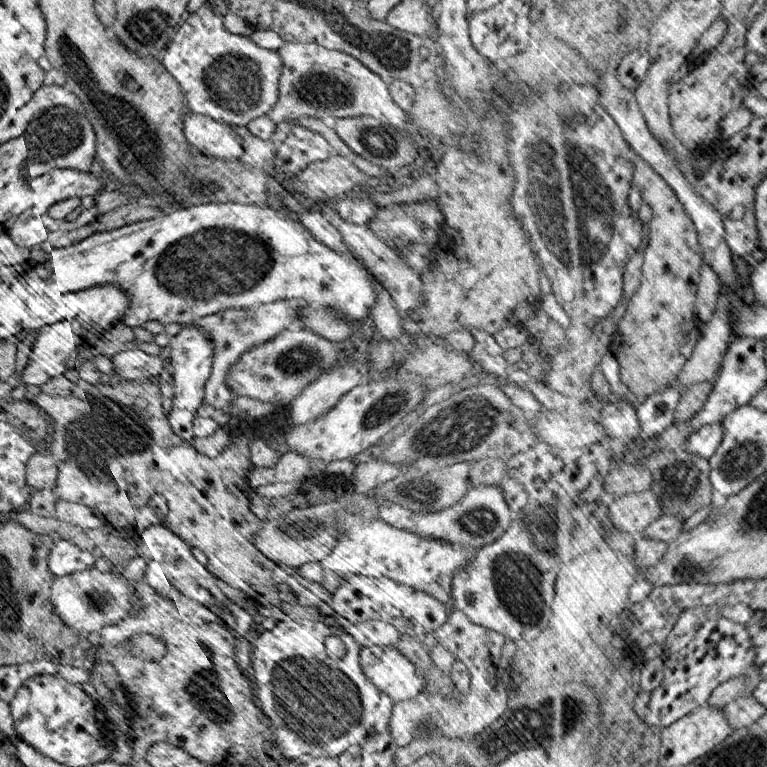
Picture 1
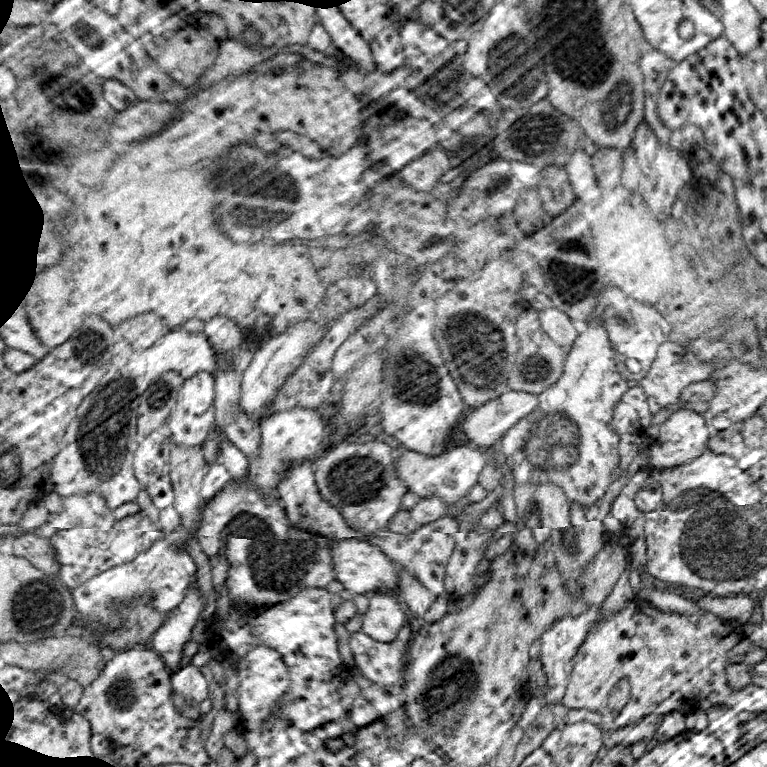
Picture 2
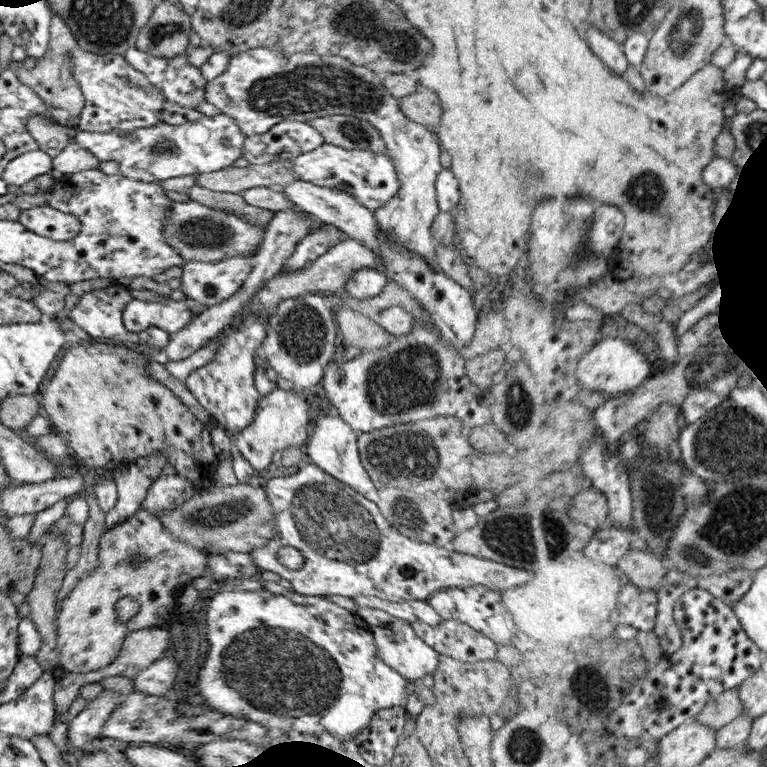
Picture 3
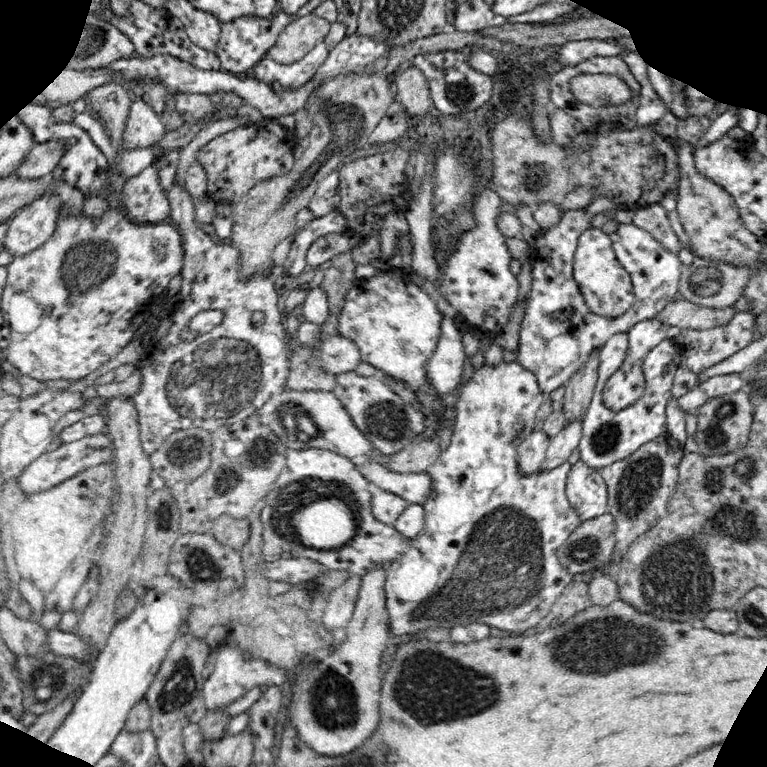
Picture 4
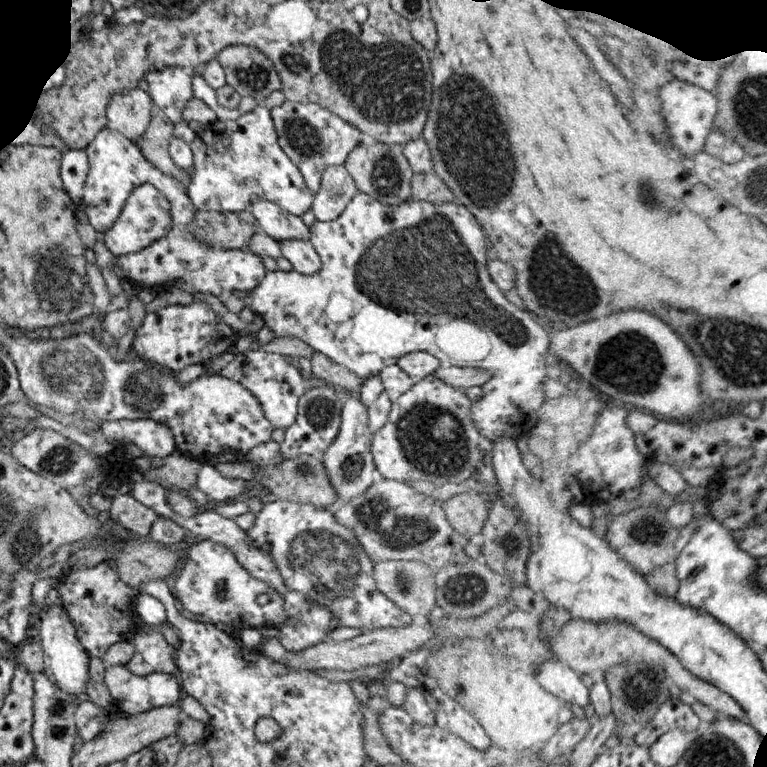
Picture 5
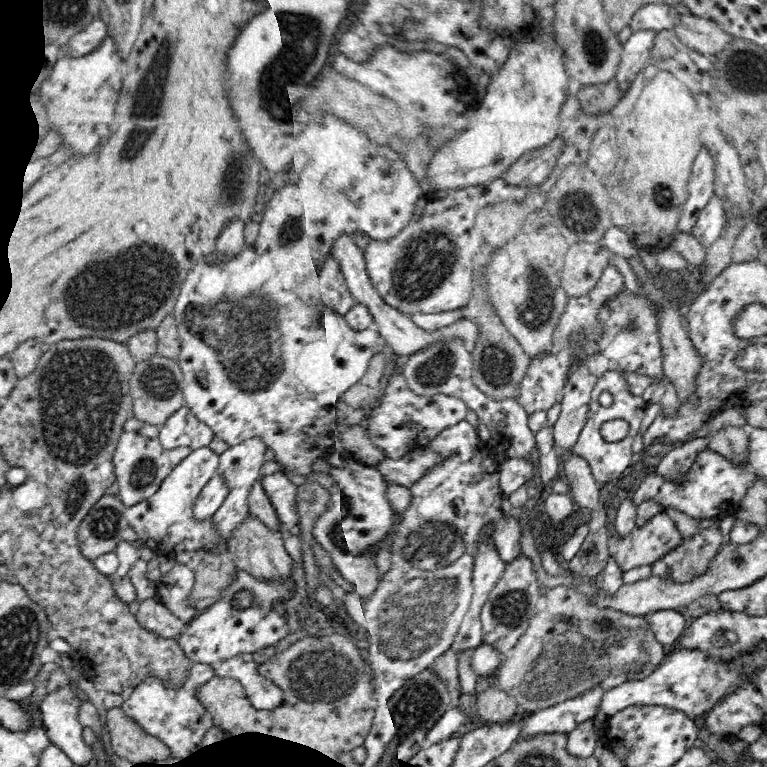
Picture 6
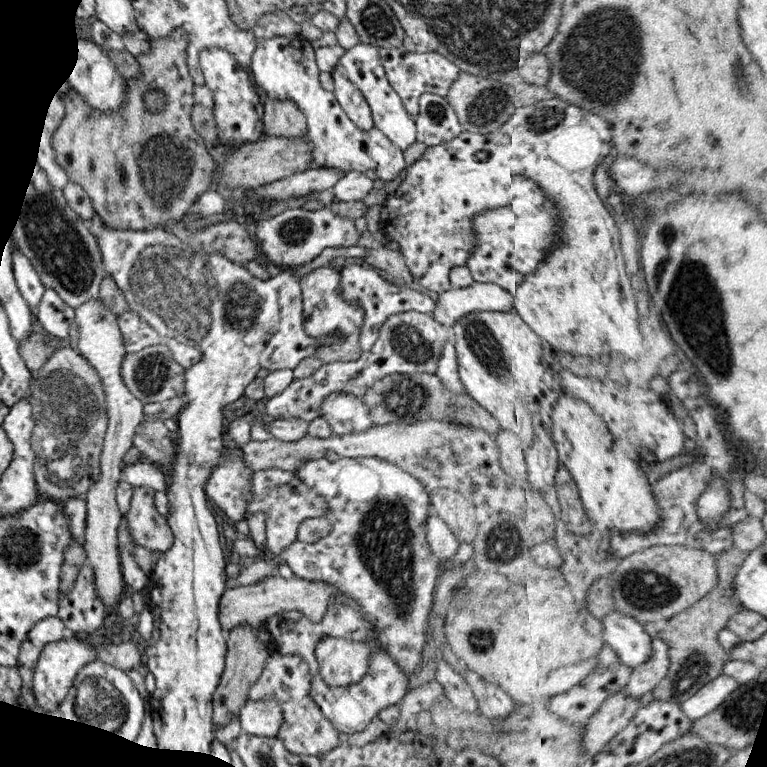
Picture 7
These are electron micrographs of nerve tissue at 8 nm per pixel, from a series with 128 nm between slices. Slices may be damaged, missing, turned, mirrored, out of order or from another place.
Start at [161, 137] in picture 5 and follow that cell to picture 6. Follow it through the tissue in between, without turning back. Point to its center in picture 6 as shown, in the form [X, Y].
[214, 572]

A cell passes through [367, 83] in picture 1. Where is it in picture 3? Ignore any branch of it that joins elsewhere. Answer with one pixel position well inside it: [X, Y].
[261, 90]

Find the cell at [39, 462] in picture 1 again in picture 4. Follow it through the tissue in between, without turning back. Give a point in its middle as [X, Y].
[410, 87]

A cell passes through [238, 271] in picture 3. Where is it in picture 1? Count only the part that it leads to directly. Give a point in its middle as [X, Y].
[191, 354]

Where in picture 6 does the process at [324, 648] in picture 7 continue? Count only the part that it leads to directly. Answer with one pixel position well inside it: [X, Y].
[754, 321]

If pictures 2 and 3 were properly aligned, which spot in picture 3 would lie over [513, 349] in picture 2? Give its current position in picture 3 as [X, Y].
[419, 485]

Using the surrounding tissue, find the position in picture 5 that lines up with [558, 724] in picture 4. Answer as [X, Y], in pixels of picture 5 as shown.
[563, 175]

